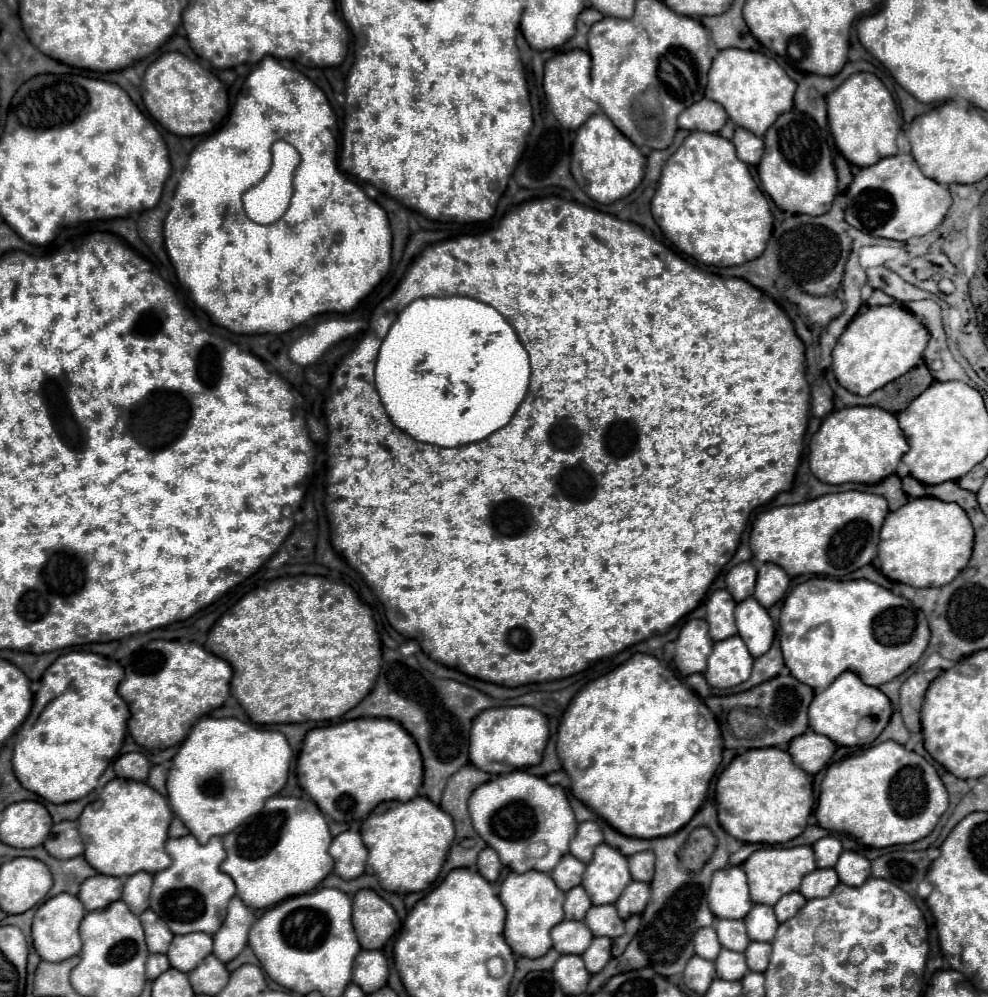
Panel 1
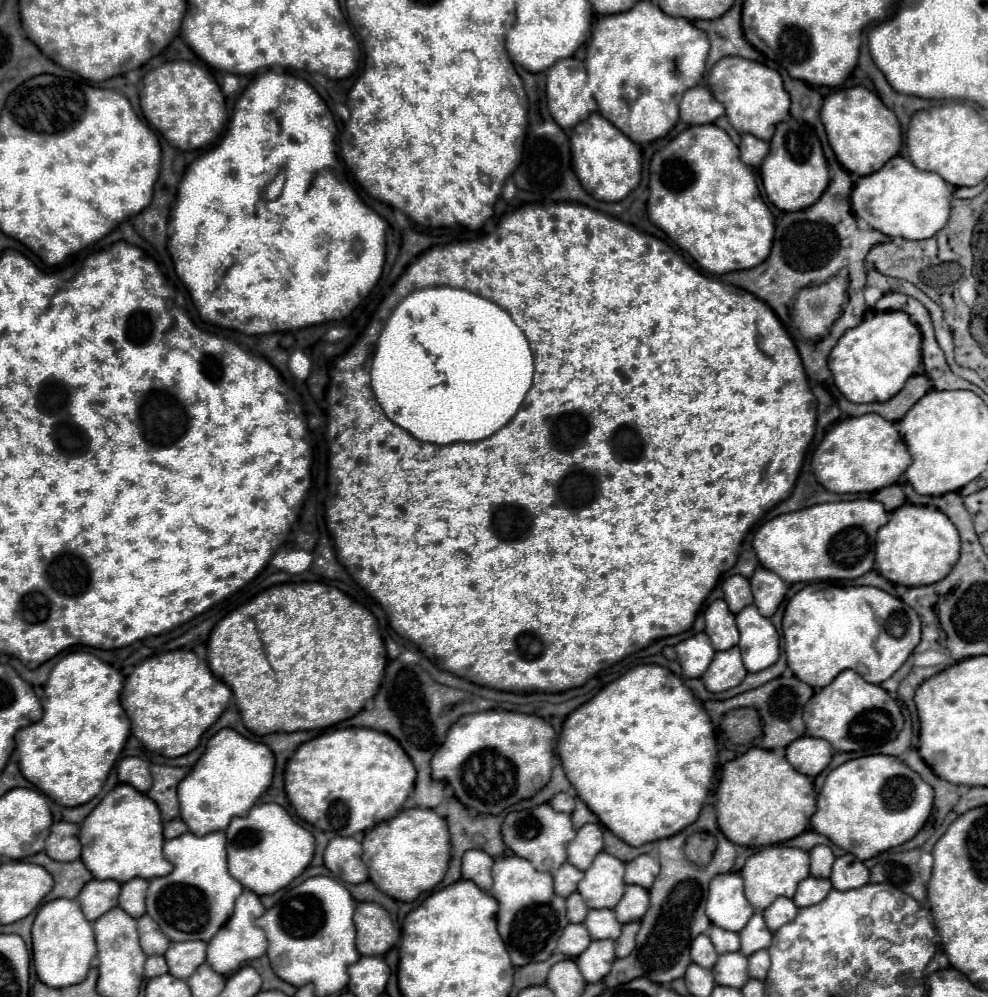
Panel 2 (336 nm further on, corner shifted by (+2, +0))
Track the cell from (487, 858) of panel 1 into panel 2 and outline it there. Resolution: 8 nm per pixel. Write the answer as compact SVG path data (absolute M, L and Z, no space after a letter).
M466 851L462 857L462 879L468 879L480 889L488 891L492 887L492 863L494 859L484 851Z

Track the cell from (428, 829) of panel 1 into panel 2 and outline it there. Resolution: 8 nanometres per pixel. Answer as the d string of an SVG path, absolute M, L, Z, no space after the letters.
M422 807L404 809L400 815L366 831L362 847L370 881L382 893L406 903L414 901L424 891L432 891L442 881L450 861L450 833L446 821L434 809Z

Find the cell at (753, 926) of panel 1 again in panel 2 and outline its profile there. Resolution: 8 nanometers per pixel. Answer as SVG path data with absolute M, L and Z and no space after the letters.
M754 913L748 925L738 933L740 935L740 951L748 957L760 949L768 949L772 941L772 933L768 927L764 927L764 917L760 913Z

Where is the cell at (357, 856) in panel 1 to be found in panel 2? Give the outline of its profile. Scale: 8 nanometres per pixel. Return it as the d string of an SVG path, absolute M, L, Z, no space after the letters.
M334 837L324 851L324 865L346 883L368 881L368 869L362 861L362 845L354 837Z

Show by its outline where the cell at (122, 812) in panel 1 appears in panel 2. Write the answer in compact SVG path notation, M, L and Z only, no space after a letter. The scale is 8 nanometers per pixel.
M116 785L80 825L82 861L96 879L126 883L134 877L154 879L168 875L174 867L162 855L162 819L156 803L134 787Z

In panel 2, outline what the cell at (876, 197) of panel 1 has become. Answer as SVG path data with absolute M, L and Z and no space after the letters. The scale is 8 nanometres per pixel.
M896 155L880 171L860 177L852 191L852 209L872 229L888 237L904 237L912 241L936 235L950 217L952 191L936 173L916 169L908 159Z

